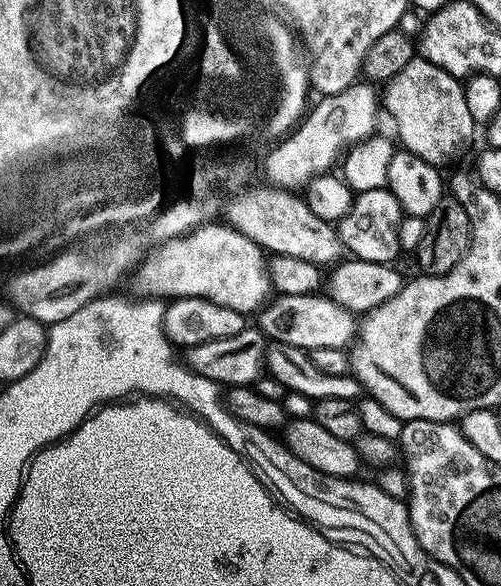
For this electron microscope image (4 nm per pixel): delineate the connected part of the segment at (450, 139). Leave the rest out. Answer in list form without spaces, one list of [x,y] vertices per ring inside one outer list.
[[[415,57],[409,61],[403,75],[411,81],[413,88],[402,97],[397,117],[397,131],[403,143],[402,148],[425,162],[444,166],[443,163],[477,127],[477,122],[467,107],[464,86],[458,78],[424,57]]]

